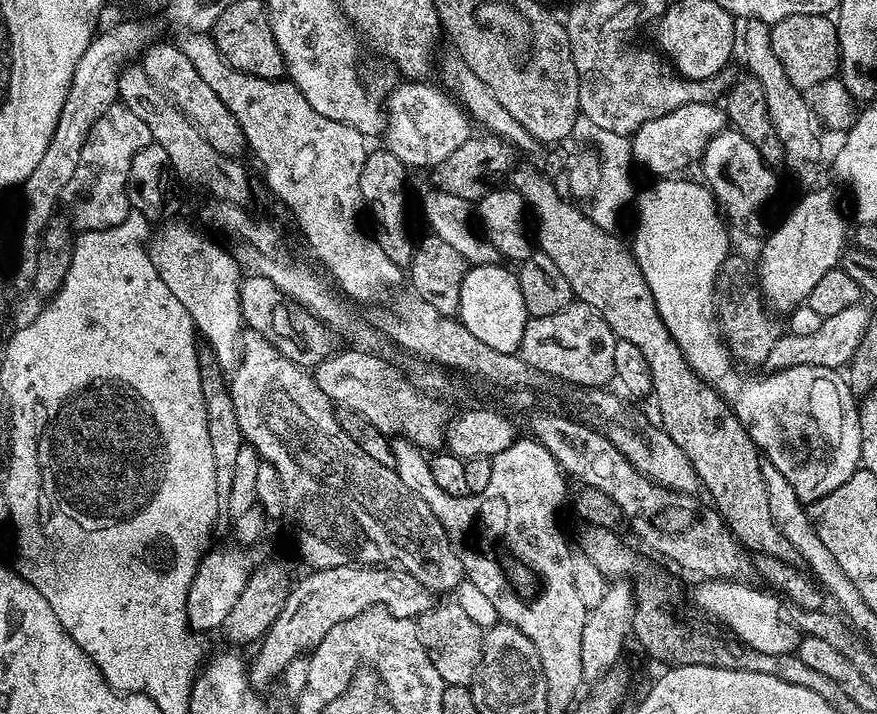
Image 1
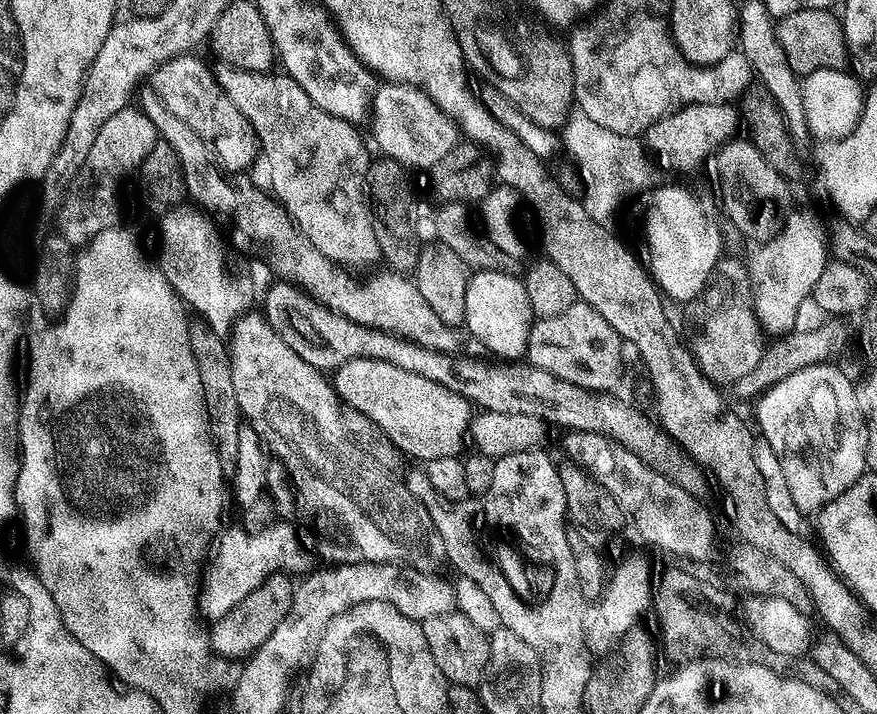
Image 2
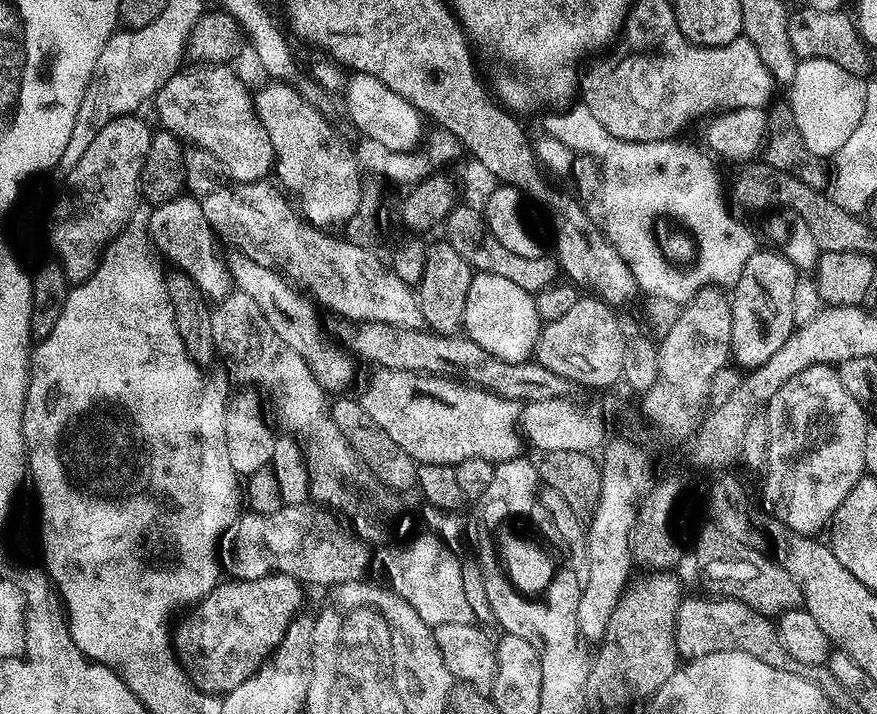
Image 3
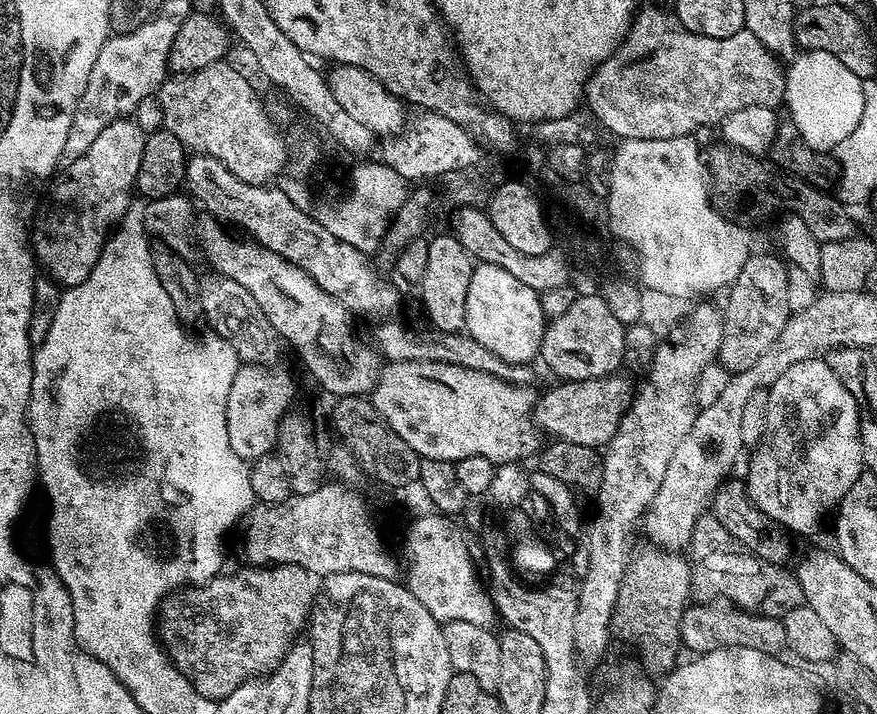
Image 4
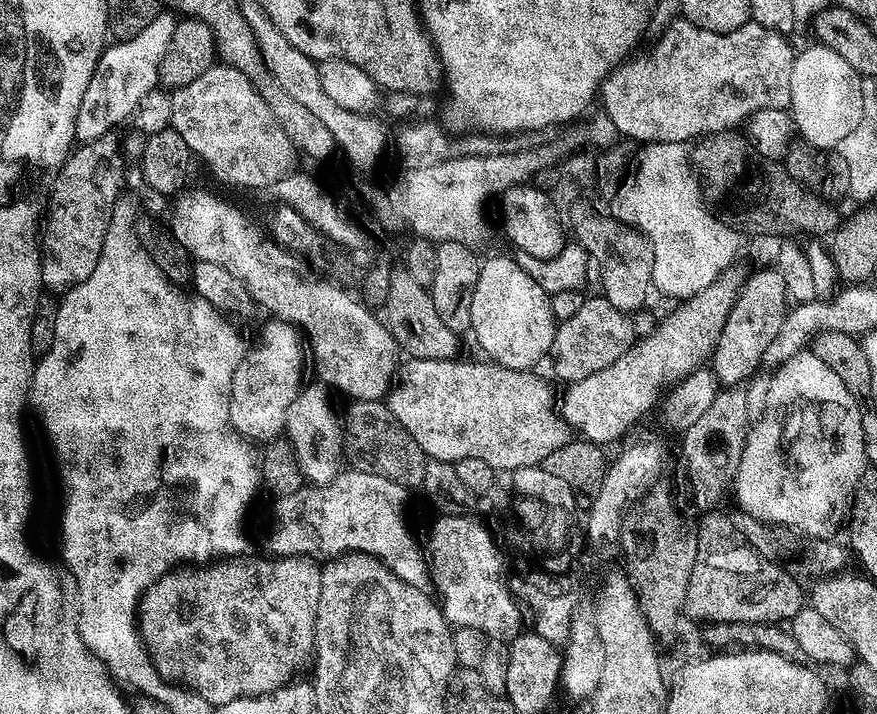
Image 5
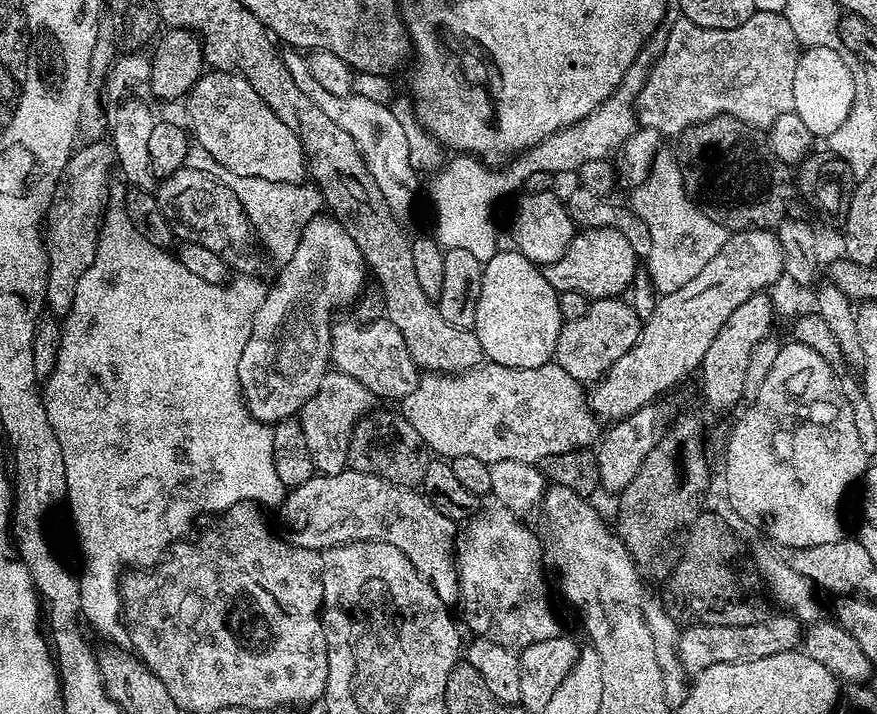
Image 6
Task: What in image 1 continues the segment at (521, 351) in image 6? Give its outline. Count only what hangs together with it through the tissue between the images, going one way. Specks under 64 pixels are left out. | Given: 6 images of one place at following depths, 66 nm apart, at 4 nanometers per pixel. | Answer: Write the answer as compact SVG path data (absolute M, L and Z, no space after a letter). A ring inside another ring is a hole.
M503 263L473 264L462 278L460 311L458 319L464 323L466 330L490 346L490 350L519 353L522 334L530 319L526 304L522 302L522 290L515 271L512 272Z

